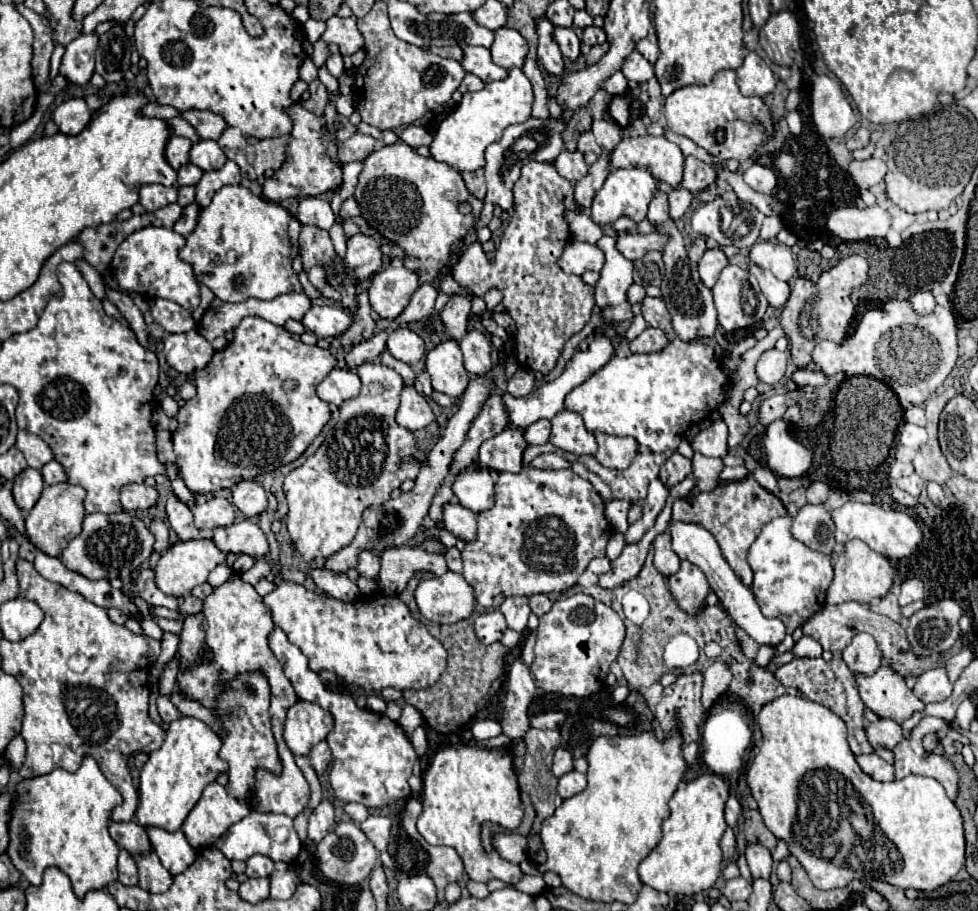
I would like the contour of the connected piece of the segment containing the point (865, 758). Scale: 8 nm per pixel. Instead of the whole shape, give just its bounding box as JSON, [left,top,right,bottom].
[857,754,893,782]

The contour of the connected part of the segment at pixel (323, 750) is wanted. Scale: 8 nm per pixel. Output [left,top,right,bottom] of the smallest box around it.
[309,740,331,774]

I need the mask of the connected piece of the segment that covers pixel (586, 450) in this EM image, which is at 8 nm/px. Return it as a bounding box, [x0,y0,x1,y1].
[549,410,597,456]

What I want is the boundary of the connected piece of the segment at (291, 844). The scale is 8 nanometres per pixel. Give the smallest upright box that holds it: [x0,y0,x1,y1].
[217,812,301,862]

